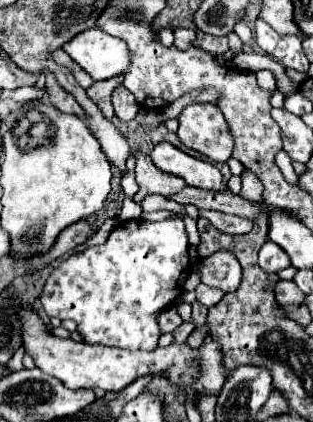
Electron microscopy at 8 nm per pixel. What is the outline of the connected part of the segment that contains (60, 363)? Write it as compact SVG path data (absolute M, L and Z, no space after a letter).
M28 307L22 311L22 335L24 347L32 355L36 367L60 379L70 389L100 387L104 391L118 393L142 375L164 373L170 383L182 391L184 401L192 395L194 403L198 403L198 395L218 395L226 381L226 371L222 371L222 351L218 351L218 343L214 343L214 339L202 343L198 349L192 349L186 343L170 343L168 347L158 347L154 351L124 351L104 345L86 345L72 339L52 337L44 321Z

